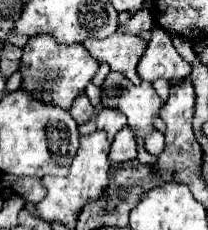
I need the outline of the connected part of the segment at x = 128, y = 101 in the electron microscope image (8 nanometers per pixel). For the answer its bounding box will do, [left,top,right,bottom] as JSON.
[102,72,162,164]

